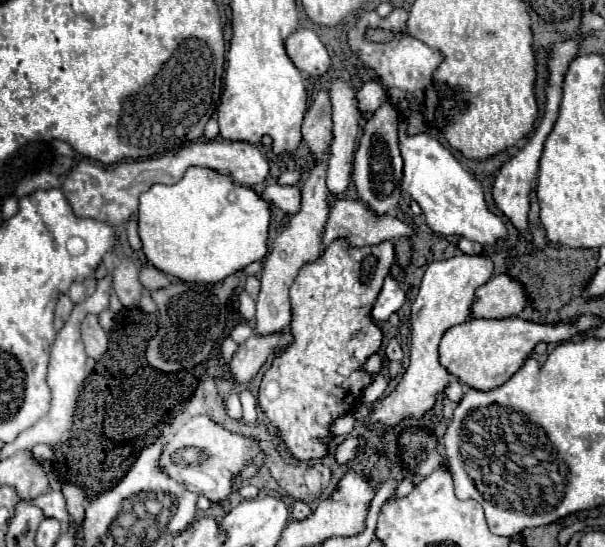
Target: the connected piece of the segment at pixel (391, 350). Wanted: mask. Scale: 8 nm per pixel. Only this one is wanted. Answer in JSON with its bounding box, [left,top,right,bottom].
[386,339,404,361]

